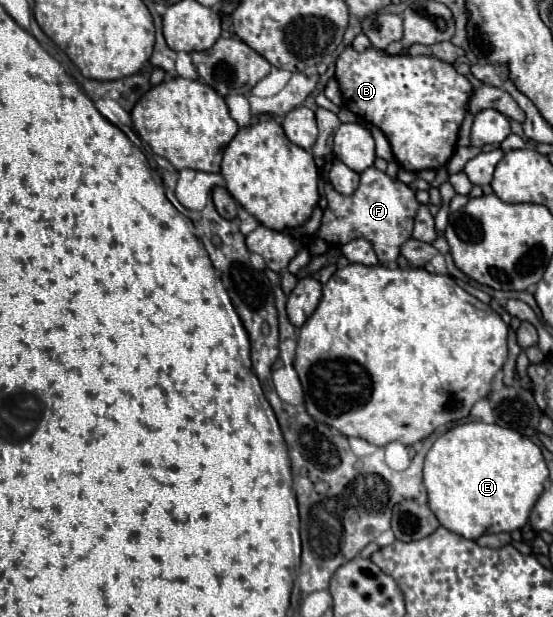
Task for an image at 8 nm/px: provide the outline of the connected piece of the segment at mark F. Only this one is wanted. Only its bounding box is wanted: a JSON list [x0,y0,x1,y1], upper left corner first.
[317,167,419,263]

